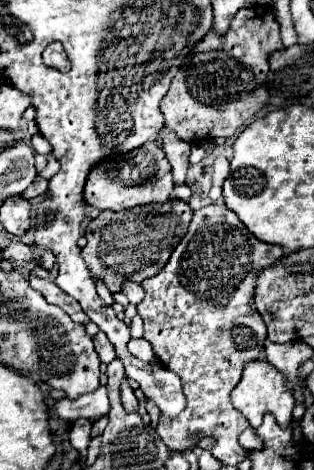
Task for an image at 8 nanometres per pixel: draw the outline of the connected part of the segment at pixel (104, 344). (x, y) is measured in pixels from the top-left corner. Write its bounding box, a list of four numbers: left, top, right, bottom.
[94,332,116,364]

